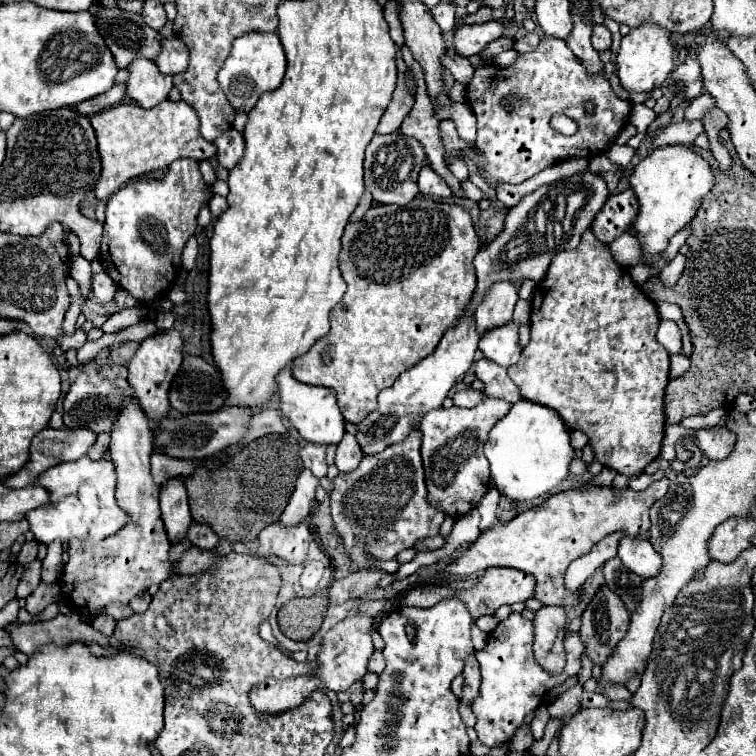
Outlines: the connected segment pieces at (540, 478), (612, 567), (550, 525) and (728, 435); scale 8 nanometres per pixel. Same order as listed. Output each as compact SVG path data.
M519 400L489 432L485 456L491 464L491 480L513 502L523 504L547 496L551 488L567 478L569 462L575 458L569 434L571 432L555 410L529 400Z
M617 556L607 560L607 564L603 564L603 576L605 576L605 584L625 602L627 612L633 614L635 608L639 606L639 600L643 598L643 590L641 590L643 580L631 570L627 570Z
M663 478L653 482L643 492L629 488L625 492L615 492L615 488L591 486L589 490L567 490L553 494L539 506L521 512L507 524L495 524L489 530L481 532L481 536L473 544L469 544L469 548L459 558L455 558L445 568L445 572L465 578L493 566L517 568L535 576L535 598L539 602L555 606L577 606L581 590L567 592L567 588L563 588L567 566L575 558L587 554L599 540L603 540L611 532L623 530L631 532L631 536L645 534L651 526L649 508L667 494L667 488L669 480Z
M725 426L695 430L693 438L701 454L709 460L725 460L735 448L735 434Z

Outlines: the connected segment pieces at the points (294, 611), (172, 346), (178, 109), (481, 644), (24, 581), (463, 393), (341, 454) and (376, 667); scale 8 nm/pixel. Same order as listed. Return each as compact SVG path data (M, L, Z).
M323 596L289 600L279 608L277 614L279 628L287 638L307 642L321 628L325 610L327 610L327 598Z
M175 328L157 330L153 336L139 342L139 348L129 364L129 378L127 380L129 380L137 400L141 404L143 412L149 416L151 422L159 420L161 416L167 416L169 386L171 386L171 380L177 374L181 362L183 362L183 340L181 340L181 332Z
M165 100L155 108L141 108L135 102L117 104L115 108L107 108L89 118L95 128L99 156L103 164L103 172L99 182L95 184L97 200L105 202L111 194L115 194L129 178L135 178L145 172L165 170L173 160L193 158L193 160L209 160L215 156L217 148L207 142L199 132L199 118L195 110L179 100Z
M475 623L471 625L471 638L475 651L482 650L487 645L487 634L481 631Z
M35 560L31 564L25 566L23 570L23 576L21 576L21 582L17 586L17 598L27 598L35 586L41 582L41 560Z
M463 388L453 394L453 404L461 408L473 408L483 400L483 392L477 392L473 388Z
M345 434L343 440L337 446L335 466L339 468L339 472L351 472L351 470L357 468L361 458L363 458L363 452L361 452L355 436L353 434Z
M375 650L375 652L373 652L373 656L369 658L369 664L367 664L367 666L369 666L369 672L373 672L373 674L377 674L377 676L379 676L379 674L383 672L383 668L385 668L383 654L381 654L379 650Z

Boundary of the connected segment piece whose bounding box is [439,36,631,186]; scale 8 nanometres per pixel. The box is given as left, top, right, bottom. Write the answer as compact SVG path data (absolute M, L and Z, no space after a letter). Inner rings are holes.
M545 36L533 52L517 56L511 66L501 68L497 64L485 64L477 68L465 90L467 88L471 90L469 106L477 116L475 142L469 144L459 138L453 120L441 120L439 138L445 148L443 158L447 162L449 158L461 158L465 152L489 186L497 182L521 184L555 162L569 158L591 160L605 154L631 114L631 104L615 96L603 72L589 76L567 44L549 36ZM587 100L595 104L595 114L585 112L583 104ZM555 114L573 118L579 126L577 132L573 136L557 132L551 126L551 116ZM479 152L483 158L479 158Z

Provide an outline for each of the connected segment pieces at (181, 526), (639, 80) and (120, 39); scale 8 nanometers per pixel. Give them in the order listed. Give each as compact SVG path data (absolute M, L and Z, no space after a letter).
M169 480L161 488L159 502L161 502L161 520L165 524L167 538L171 540L171 544L181 542L187 536L187 530L193 522L189 516L189 502L183 480Z
M643 24L643 28L635 28L621 40L621 50L617 54L617 76L621 86L627 92L651 92L659 88L673 70L673 42L669 32L655 26Z
M101 8L93 12L93 16L119 68L127 68L135 56L153 60L159 54L161 36L149 28L139 14L119 8Z

